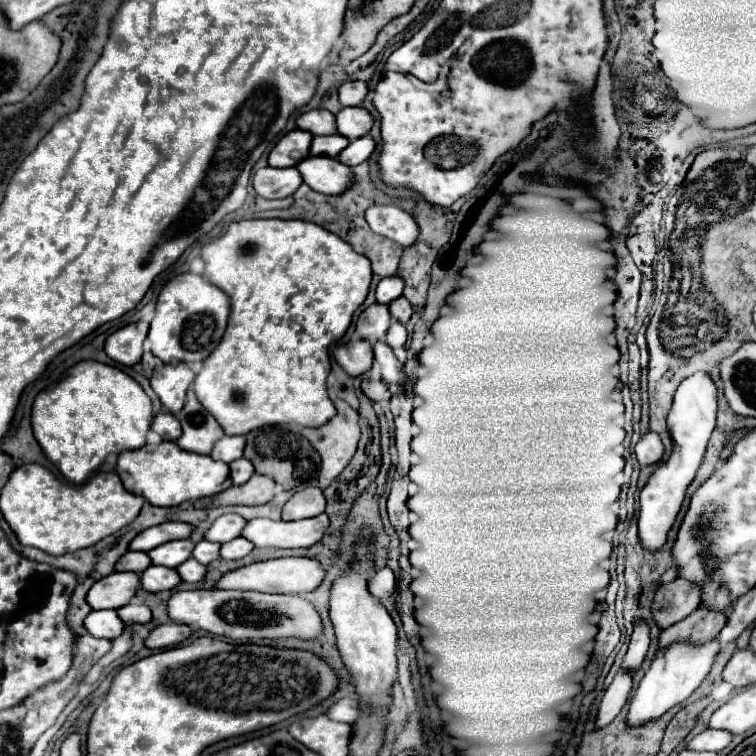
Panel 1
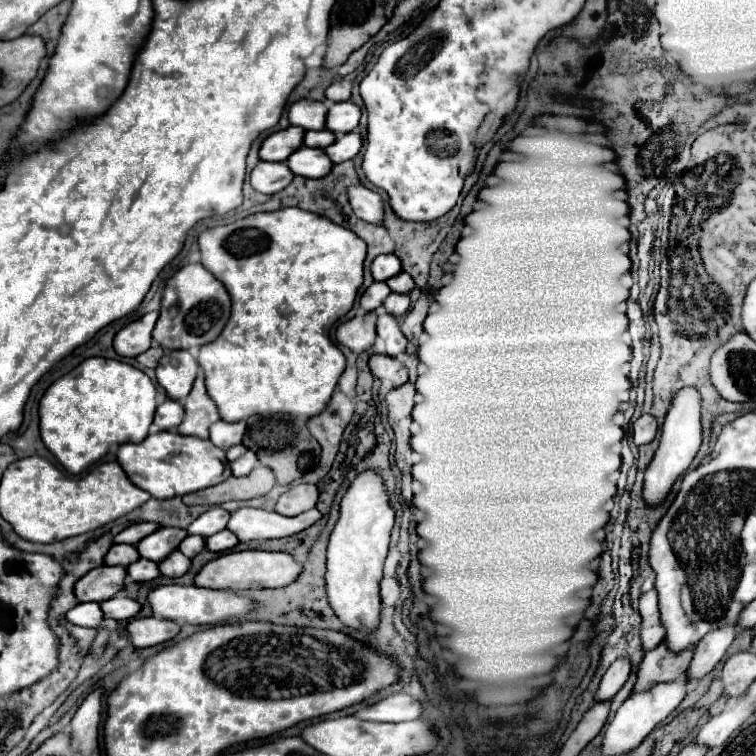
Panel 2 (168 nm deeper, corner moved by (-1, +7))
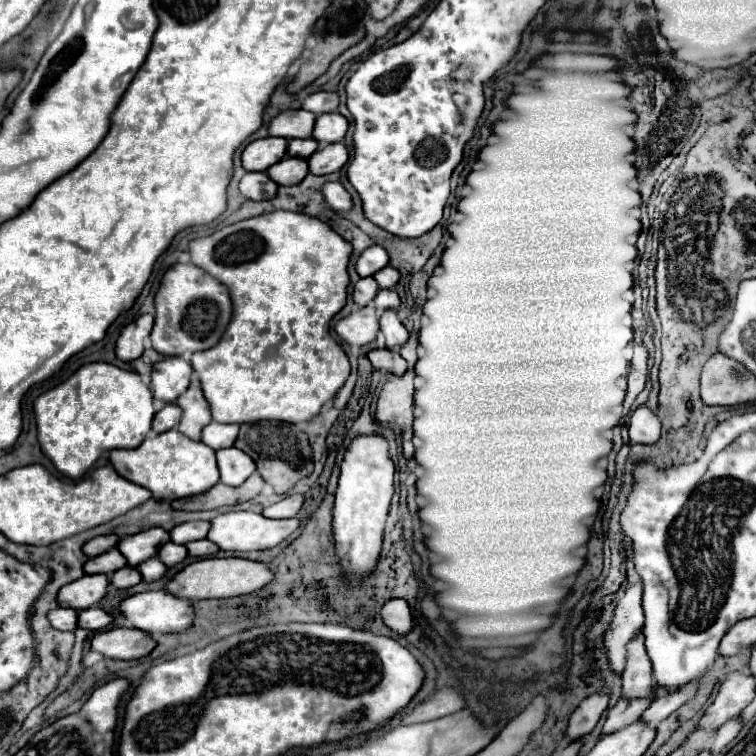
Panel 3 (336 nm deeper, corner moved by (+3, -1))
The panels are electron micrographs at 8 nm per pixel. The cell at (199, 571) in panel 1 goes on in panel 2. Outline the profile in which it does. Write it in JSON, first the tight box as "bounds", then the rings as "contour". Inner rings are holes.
{"bounds":[158,552,192,578],"contour":[[[172,552],[166,560],[162,560],[158,566],[160,566],[160,572],[164,576],[170,576],[170,578],[176,578],[176,576],[184,576],[188,570],[190,570],[190,564],[192,560],[182,556],[182,552]]]}

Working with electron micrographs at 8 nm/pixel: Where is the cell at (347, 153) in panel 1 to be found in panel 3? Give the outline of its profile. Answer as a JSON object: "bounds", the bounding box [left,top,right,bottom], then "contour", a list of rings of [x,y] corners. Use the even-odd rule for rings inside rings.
{"bounds":[308,142,348,174],"contour":[[[342,142],[320,146],[314,156],[308,158],[310,174],[330,174],[338,172],[348,162],[348,150]]]}

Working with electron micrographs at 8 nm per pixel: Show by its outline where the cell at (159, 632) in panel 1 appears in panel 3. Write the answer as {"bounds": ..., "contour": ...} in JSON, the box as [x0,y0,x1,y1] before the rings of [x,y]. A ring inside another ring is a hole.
{"bounds":[90,628,156,660],"contour":[[[110,628],[94,634],[90,648],[106,658],[134,660],[152,652],[156,642],[142,630],[136,628]]]}

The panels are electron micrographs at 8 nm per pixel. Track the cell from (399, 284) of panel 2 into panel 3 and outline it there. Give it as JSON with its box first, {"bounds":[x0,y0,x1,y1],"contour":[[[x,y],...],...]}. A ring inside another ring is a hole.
{"bounds":[374,266,400,288],"contour":[[[386,266],[386,268],[382,268],[382,270],[378,270],[378,272],[374,274],[374,280],[378,282],[378,286],[380,286],[380,288],[392,288],[392,286],[396,286],[396,284],[398,284],[400,274],[398,274],[398,270],[396,270],[396,268]]]}

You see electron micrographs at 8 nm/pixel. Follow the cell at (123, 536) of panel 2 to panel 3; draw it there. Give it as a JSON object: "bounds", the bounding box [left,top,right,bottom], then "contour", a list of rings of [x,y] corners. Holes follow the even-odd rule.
{"bounds":[82,534,118,556],"contour":[[[114,534],[96,536],[96,538],[88,540],[88,542],[82,546],[82,552],[84,552],[86,556],[98,556],[98,554],[102,554],[102,552],[114,548],[116,542],[118,542],[118,536],[114,536]]]}

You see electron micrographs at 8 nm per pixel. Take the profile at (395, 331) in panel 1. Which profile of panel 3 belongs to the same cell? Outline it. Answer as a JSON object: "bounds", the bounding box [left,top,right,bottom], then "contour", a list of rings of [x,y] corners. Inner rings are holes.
{"bounds":[372,288,400,310],"contour":[[[380,288],[378,290],[378,296],[374,296],[372,304],[376,306],[376,310],[386,310],[386,308],[398,308],[400,306],[400,298],[396,294],[396,290],[386,290],[386,288]]]}

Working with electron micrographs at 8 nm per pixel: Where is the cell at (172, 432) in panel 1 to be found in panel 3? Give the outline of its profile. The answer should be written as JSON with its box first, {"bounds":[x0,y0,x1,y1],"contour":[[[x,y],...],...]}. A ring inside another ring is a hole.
{"bounds":[152,404,182,434],"contour":[[[166,404],[160,412],[156,412],[154,422],[152,422],[152,430],[156,434],[172,430],[180,422],[180,416],[182,416],[182,408],[178,404]]]}

